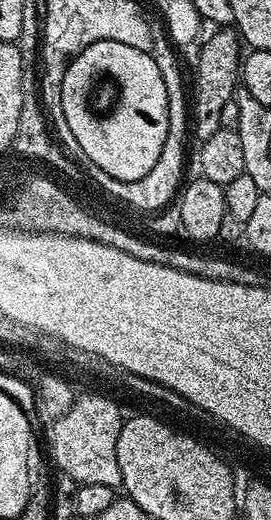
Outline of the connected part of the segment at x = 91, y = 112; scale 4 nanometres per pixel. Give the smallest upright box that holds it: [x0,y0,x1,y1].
[62,40,170,182]

